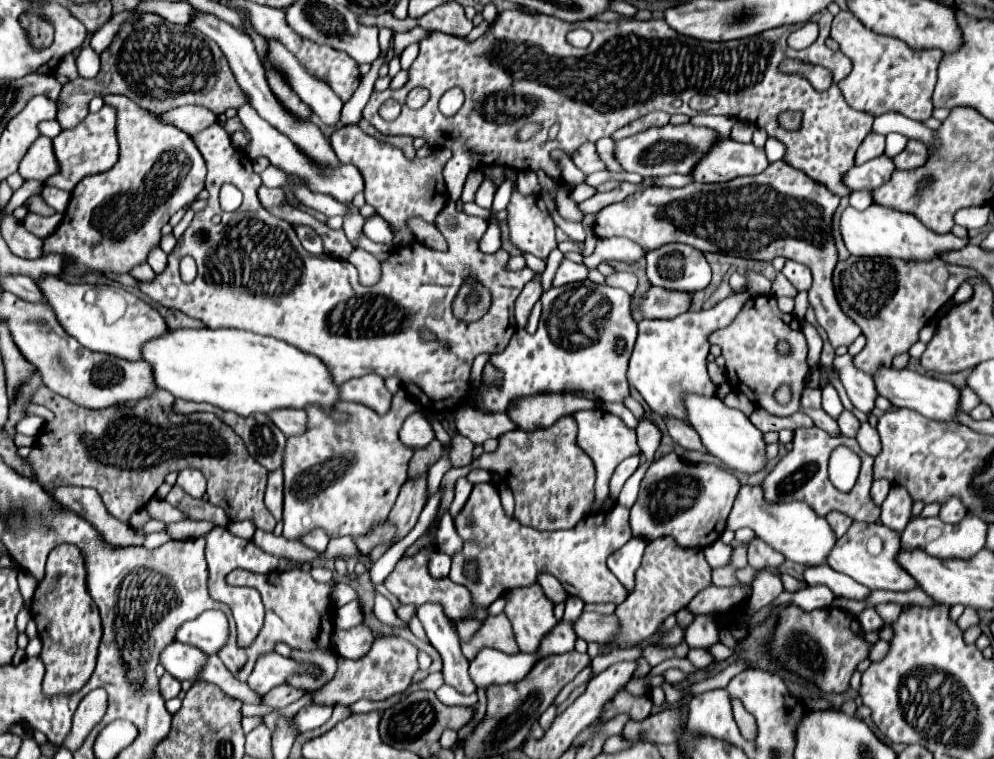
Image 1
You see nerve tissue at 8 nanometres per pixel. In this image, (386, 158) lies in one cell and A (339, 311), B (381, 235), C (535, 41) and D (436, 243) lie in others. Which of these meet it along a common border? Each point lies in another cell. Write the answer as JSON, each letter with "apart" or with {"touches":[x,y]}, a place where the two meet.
{"A":{"touches":[439,212]},"B":{"touches":[384,219]},"C":{"touches":[444,166]},"D":{"touches":[413,229]}}

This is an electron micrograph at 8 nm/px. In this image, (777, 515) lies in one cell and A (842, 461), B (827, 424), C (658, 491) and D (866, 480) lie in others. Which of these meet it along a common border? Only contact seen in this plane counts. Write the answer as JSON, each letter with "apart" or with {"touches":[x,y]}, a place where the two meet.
{"A":"apart","B":"apart","C":{"touches":[732,505]},"D":{"touches":[791,501]}}

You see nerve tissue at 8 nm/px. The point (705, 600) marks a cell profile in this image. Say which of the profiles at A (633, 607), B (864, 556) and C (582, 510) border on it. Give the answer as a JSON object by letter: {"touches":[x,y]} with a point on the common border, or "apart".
{"A":{"touches":[697,594]},"B":"apart","C":"apart"}

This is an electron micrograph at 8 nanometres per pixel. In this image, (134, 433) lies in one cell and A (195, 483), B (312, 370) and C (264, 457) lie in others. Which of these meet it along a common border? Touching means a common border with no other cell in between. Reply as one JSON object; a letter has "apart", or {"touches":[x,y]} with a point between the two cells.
{"A":{"touches":[193,468]},"B":{"touches":[171,394]},"C":{"touches":[225,424]}}

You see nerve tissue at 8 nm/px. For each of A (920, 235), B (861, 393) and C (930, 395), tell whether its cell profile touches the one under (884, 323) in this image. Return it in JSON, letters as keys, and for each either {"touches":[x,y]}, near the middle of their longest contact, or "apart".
{"A":{"touches":[894,257]},"B":{"touches":[860,368]},"C":{"touches":[879,366]}}

